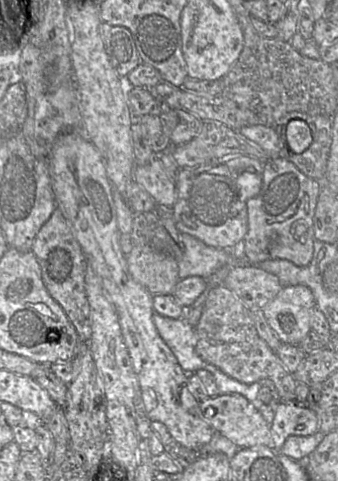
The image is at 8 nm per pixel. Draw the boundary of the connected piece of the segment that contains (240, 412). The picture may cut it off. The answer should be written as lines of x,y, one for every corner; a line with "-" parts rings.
240,394
217,395
200,402
203,418
215,432
241,448
268,445
270,425
256,407

